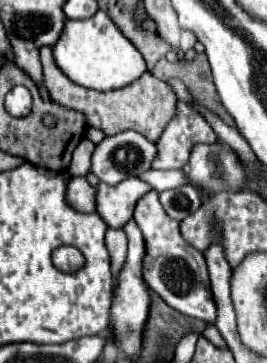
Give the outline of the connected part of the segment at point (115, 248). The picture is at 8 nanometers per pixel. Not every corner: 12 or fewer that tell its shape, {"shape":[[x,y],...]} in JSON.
{"shape":[[108,228],[106,246],[112,274],[118,276],[126,260],[126,232]]}

